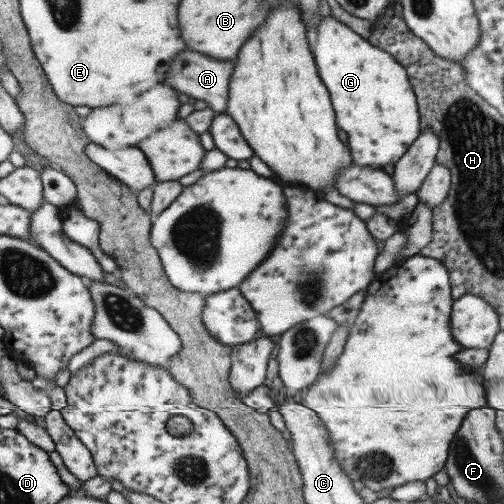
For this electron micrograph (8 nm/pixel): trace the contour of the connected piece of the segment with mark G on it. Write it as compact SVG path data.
M332 14L320 18L316 32L313 57L328 89L336 125L348 134L352 162L374 168L393 167L421 134L418 99L406 69L390 53L371 45Z

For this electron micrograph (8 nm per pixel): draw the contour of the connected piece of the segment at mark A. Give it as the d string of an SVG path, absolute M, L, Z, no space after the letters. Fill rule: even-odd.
M184 50L174 58L164 82L178 93L184 92L189 97L206 101L215 113L222 114L226 113L228 106L228 88L232 72L234 60L214 59L196 51Z

